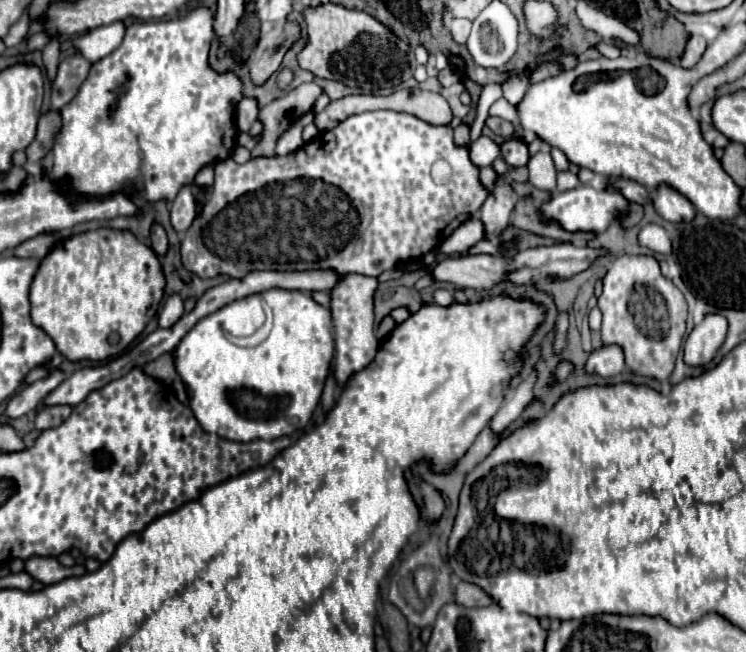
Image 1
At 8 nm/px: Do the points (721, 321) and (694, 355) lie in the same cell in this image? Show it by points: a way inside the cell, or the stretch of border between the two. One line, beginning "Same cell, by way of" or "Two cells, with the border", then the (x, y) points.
Same cell, by way of (699, 335)

